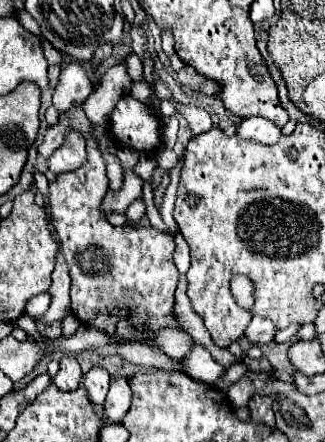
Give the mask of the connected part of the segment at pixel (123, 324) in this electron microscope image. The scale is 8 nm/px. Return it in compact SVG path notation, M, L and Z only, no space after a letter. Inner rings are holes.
M88 139L86 141L86 149L88 149L88 161L86 165L82 165L80 169L76 169L74 173L62 173L62 175L56 175L54 181L48 183L48 205L50 205L50 221L52 225L56 227L56 235L60 239L60 247L62 247L62 255L68 263L68 269L70 269L70 279L72 279L72 285L70 285L70 309L72 309L72 315L82 323L82 325L88 325L88 327L96 327L100 331L104 331L106 335L112 335L116 341L128 341L128 343L144 343L144 345L150 345L150 347L158 347L156 345L156 335L160 329L178 329L182 331L182 327L178 325L176 317L174 317L174 291L176 291L176 285L178 285L178 269L174 267L174 259L172 259L172 253L174 253L174 237L166 231L160 231L156 227L140 227L140 225L122 225L122 227L114 227L108 223L108 219L104 217L102 213L102 199L108 191L108 177L106 177L106 165L104 165L104 159L100 155L100 151L96 149L96 145Z

